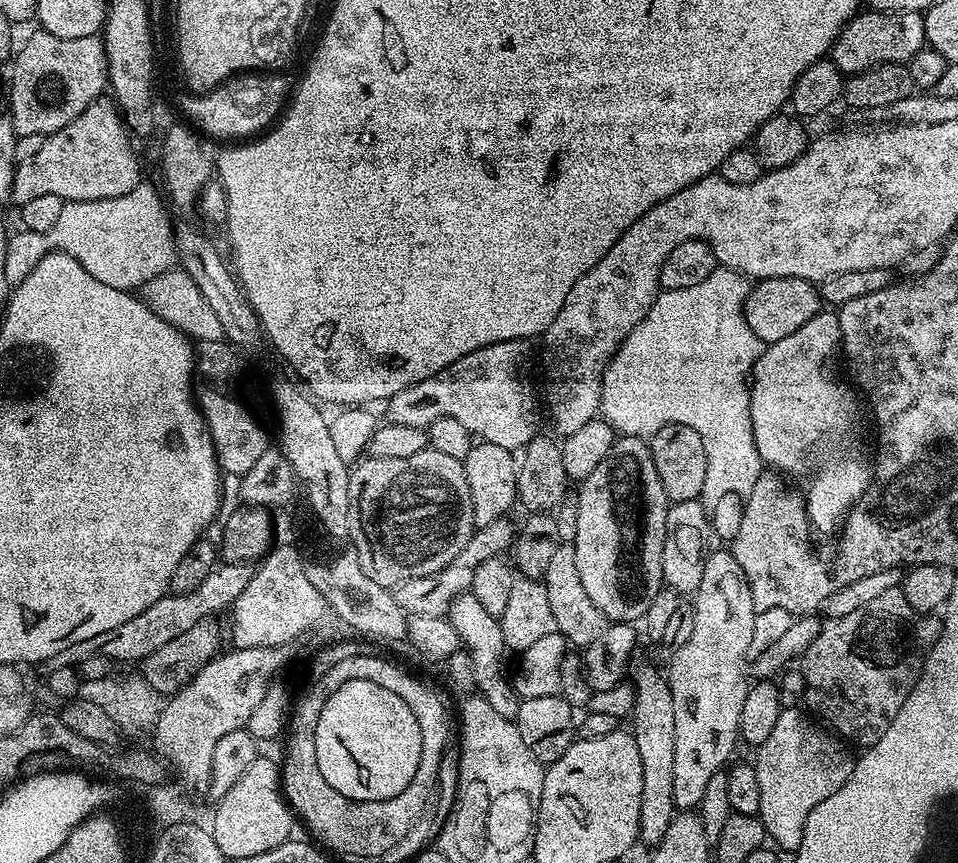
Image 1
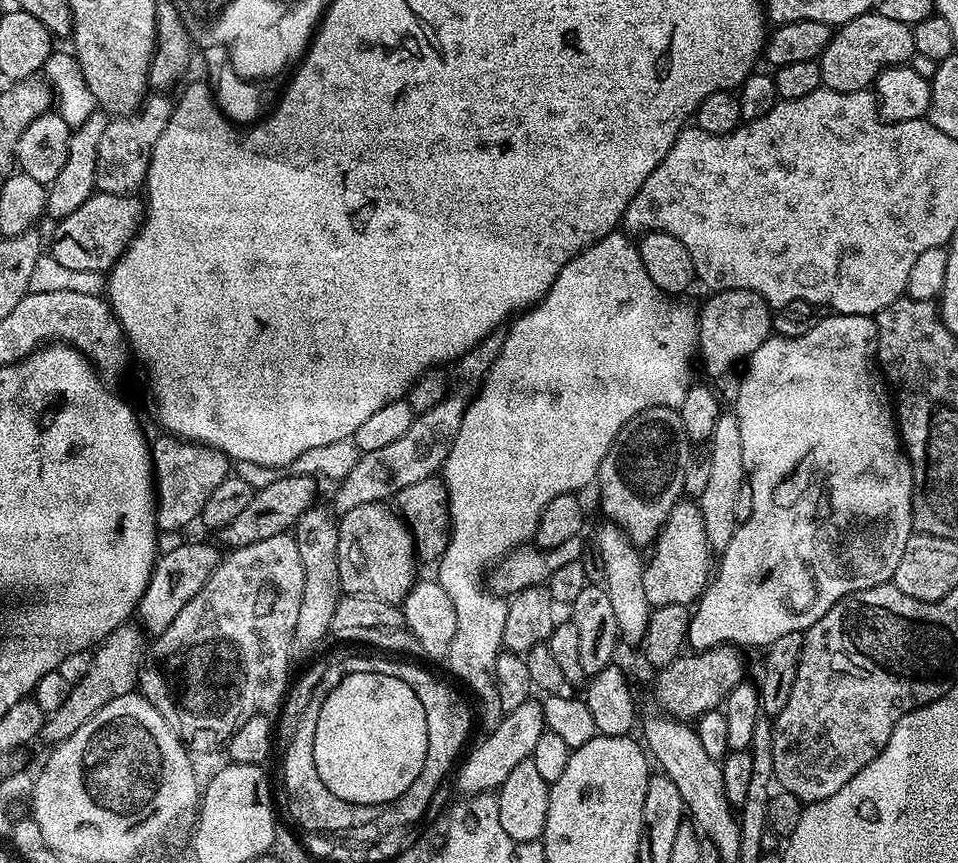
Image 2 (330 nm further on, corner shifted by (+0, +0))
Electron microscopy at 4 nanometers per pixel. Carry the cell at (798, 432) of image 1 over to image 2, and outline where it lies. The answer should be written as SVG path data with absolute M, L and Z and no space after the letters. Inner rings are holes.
M828 314L825 320L817 319L801 336L769 336L754 354L749 356L744 377L736 388L736 409L734 415L738 422L738 431L742 434L742 458L746 483L754 492L754 508L748 521L737 527L730 546L719 553L718 567L704 589L700 599L694 605L688 622L688 644L696 650L707 650L720 645L743 646L742 644L764 644L771 646L782 634L807 632L818 618L822 618L844 596L852 592L873 588L891 581L898 562L902 559L902 550L914 534L912 527L912 463L908 461L900 438L900 429L890 403L890 392L878 371L876 347L878 330L875 319L862 314Z

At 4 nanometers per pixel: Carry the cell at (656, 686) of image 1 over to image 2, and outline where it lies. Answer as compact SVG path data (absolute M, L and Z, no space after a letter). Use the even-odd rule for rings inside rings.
M604 522L596 532L594 543L602 552L602 571L604 571L603 587L610 594L610 603L614 609L614 618L618 618L620 639L626 645L639 645L646 634L650 605L646 598L646 586L642 586L645 557L640 557L641 549L629 540L628 535L618 525Z

